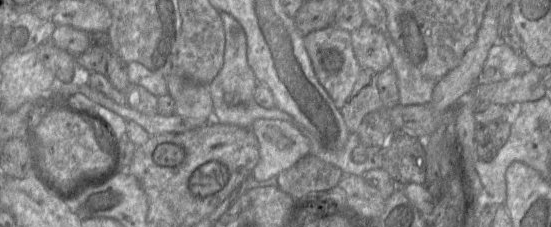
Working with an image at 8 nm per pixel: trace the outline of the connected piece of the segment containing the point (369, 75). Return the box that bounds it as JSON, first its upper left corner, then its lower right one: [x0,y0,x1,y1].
[340,68,383,133]

